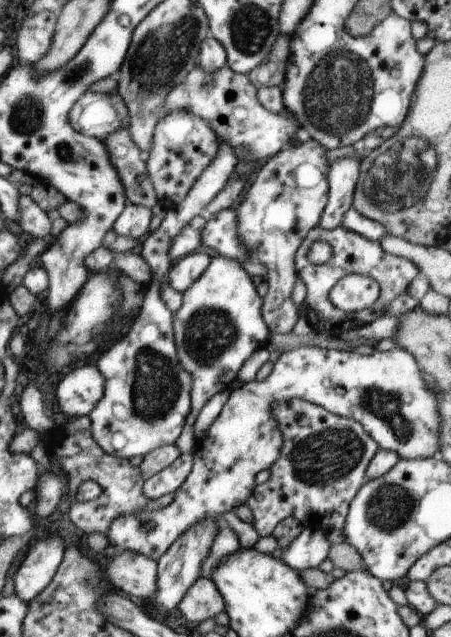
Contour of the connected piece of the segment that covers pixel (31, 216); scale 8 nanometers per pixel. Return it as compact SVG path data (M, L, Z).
M22 196L20 201L22 218L19 226L27 233L30 233L33 238L47 239L49 247L58 242L59 236L53 237L53 216L51 213L42 210L41 206L29 196Z

